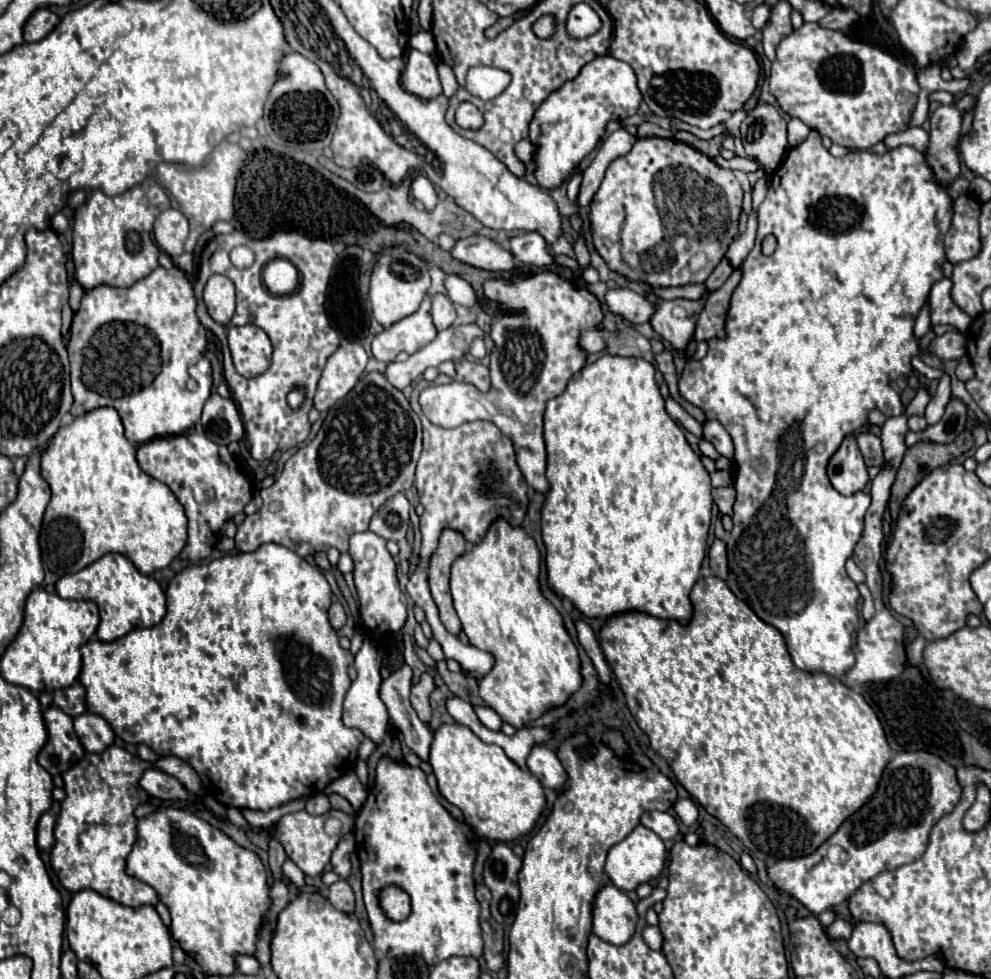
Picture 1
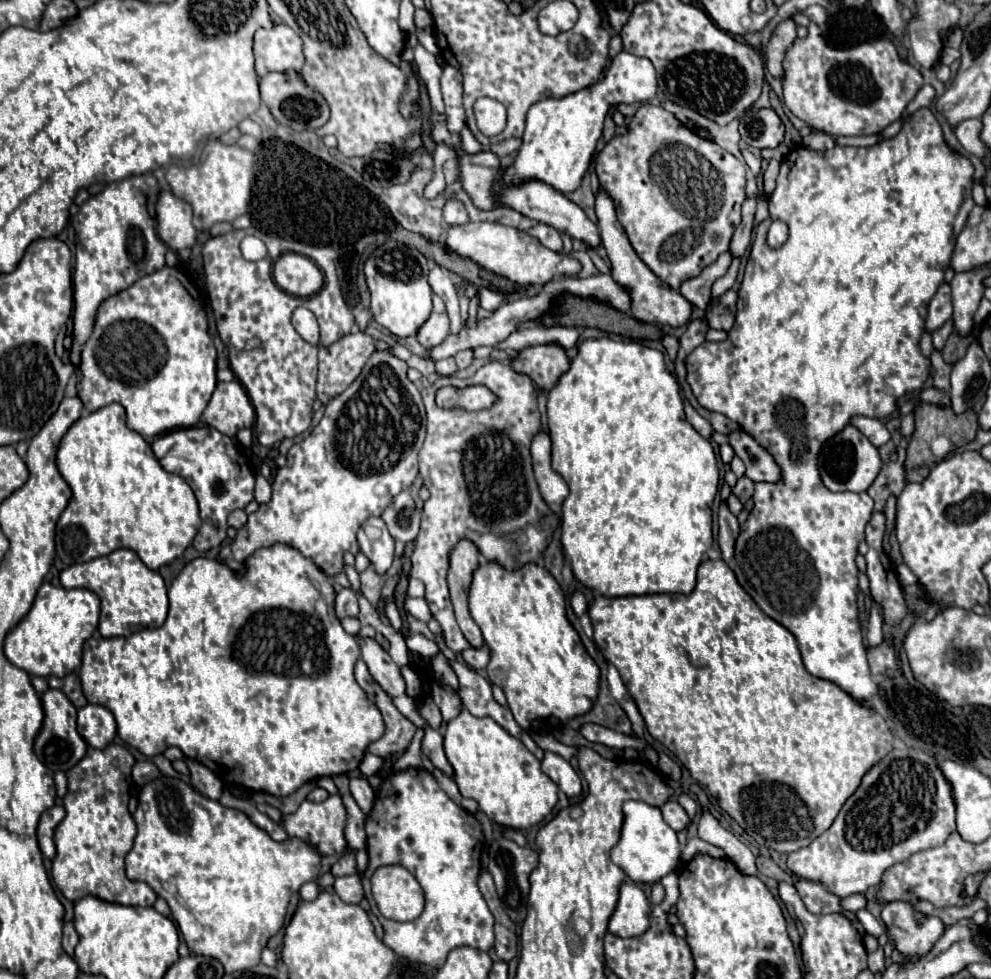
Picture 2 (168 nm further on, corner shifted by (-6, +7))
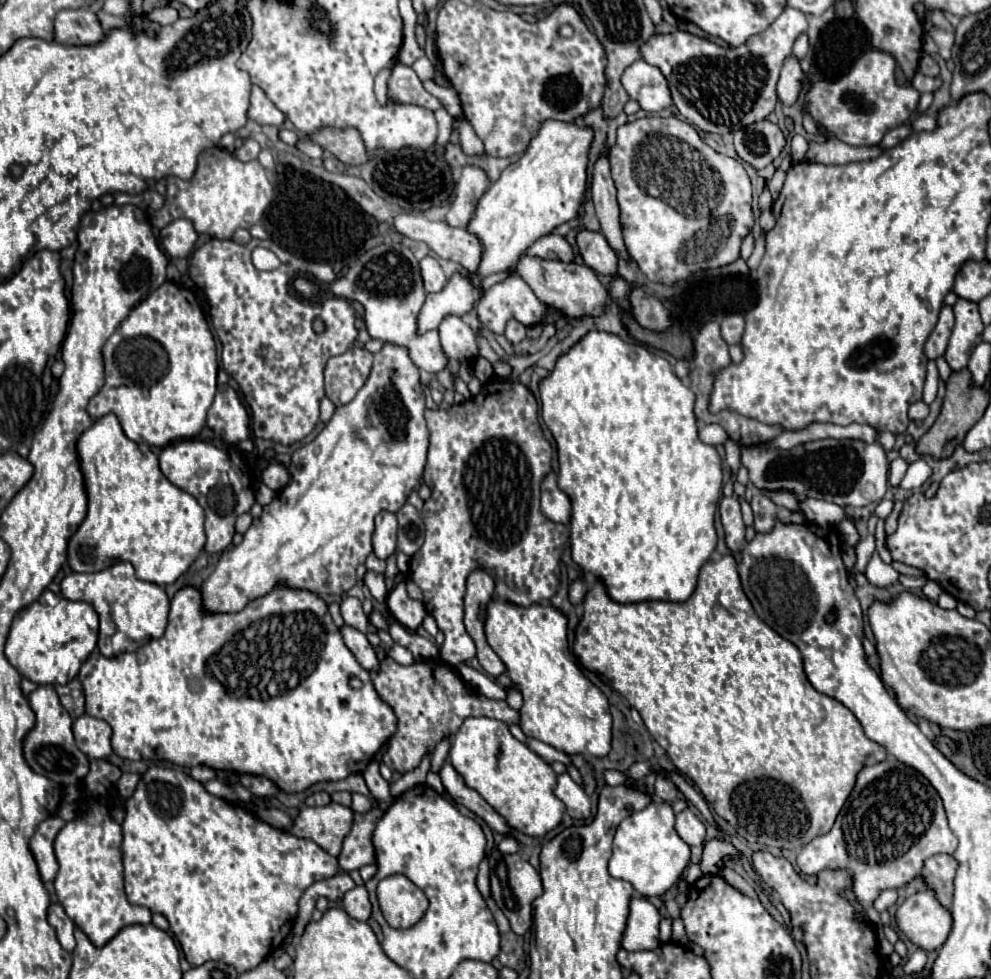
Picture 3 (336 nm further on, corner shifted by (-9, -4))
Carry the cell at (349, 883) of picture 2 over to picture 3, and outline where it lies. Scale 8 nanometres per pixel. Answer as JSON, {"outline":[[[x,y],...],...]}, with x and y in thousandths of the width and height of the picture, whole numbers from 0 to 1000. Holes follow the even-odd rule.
{"outline":[[[367,904],[353,908],[353,910],[347,914],[345,924],[347,924],[347,931],[349,931],[353,937],[361,939],[361,941],[369,941],[369,939],[373,937],[373,931],[375,931],[373,920],[371,920],[371,910],[369,910]]]}

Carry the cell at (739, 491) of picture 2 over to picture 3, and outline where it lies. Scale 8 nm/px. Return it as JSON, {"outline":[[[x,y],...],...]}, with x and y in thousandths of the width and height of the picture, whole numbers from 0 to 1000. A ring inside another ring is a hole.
{"outline":[[[767,502],[761,504],[757,516],[761,522],[761,540],[763,542],[777,542],[777,538],[781,538],[783,530],[789,530],[793,534],[813,534],[813,530],[809,530],[809,526],[801,526],[799,522],[793,522],[793,520],[781,516]]]}

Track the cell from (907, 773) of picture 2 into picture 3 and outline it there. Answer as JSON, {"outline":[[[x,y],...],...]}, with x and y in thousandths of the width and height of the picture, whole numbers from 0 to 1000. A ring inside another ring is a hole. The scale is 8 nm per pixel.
{"outline":[[[896,773],[894,777],[872,783],[866,790],[864,804],[840,849],[819,857],[805,871],[803,879],[809,894],[823,894],[831,888],[860,890],[862,896],[858,908],[868,926],[876,931],[888,910],[912,906],[926,896],[934,875],[945,871],[961,873],[965,865],[965,853],[957,845],[951,816],[938,798],[924,785]]]}

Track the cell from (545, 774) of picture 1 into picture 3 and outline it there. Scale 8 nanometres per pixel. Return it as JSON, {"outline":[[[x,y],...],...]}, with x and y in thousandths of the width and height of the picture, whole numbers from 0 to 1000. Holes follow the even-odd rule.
{"outline":[[[573,790],[563,792],[563,802],[559,806],[559,812],[571,822],[571,830],[577,837],[595,835],[595,816],[589,810],[589,806]]]}

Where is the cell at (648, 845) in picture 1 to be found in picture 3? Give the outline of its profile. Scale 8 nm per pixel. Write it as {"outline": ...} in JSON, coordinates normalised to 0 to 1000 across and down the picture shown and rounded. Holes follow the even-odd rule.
{"outline":[[[656,820],[652,826],[632,835],[620,853],[620,873],[616,877],[614,890],[622,898],[638,902],[638,906],[650,914],[670,914],[684,902],[692,884],[696,882],[696,865],[688,861],[680,847],[680,828],[674,820]]]}

